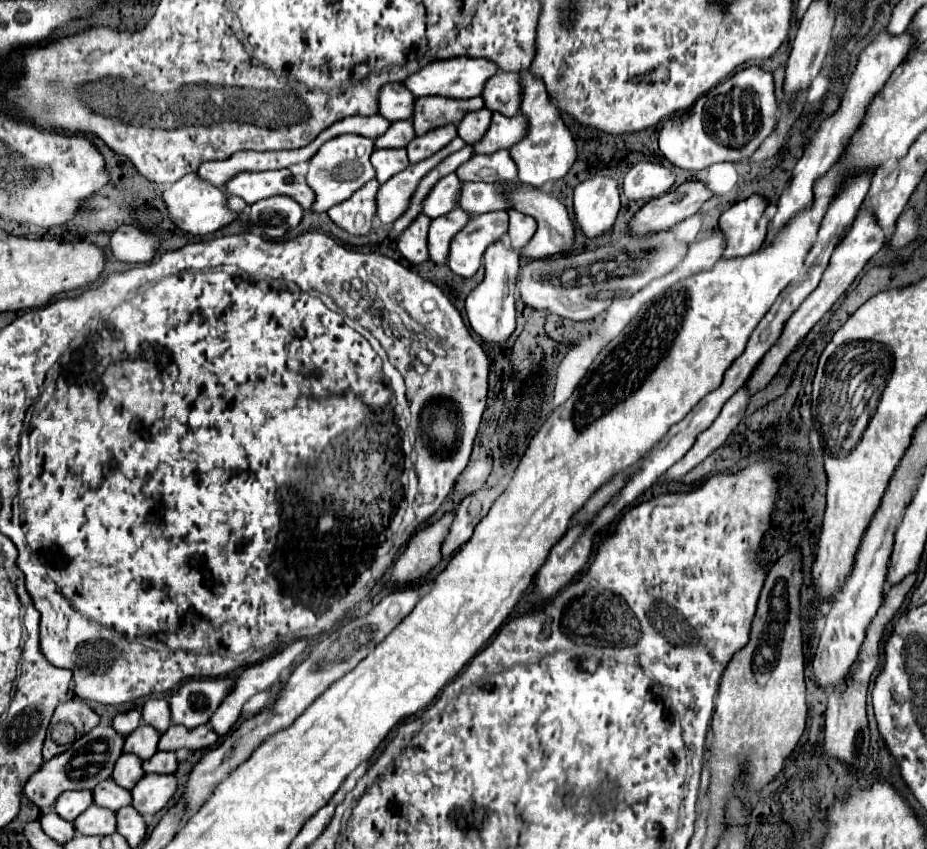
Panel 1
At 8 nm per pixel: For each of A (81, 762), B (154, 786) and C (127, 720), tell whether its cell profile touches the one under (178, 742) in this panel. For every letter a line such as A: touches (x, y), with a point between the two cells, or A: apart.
A: apart
B: apart
C: apart

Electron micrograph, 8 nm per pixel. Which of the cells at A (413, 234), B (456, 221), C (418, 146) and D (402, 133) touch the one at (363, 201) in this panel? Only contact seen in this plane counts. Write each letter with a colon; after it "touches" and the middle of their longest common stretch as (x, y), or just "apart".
A: apart
B: apart
C: apart
D: apart

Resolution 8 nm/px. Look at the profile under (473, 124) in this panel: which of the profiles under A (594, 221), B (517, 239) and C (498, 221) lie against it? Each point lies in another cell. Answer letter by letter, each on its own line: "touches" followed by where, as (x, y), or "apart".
A: apart
B: apart
C: apart

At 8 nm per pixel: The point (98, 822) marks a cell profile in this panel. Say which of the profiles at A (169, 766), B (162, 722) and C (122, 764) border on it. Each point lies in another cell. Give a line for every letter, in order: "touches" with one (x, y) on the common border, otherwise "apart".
A: apart
B: apart
C: apart

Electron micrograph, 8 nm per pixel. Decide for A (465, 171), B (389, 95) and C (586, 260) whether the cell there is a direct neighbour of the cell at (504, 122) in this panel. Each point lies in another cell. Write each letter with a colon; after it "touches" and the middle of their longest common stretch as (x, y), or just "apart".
A: touches (492, 152)
B: apart
C: apart

